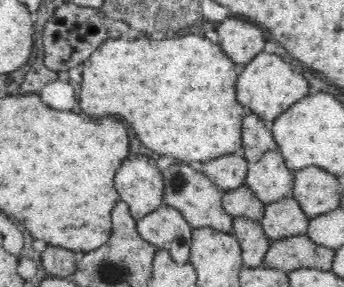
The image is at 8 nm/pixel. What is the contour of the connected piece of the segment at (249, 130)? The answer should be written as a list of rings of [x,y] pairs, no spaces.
[[[247,112],[242,123],[241,141],[244,157],[249,163],[257,162],[265,152],[278,150],[269,124],[250,112]]]

